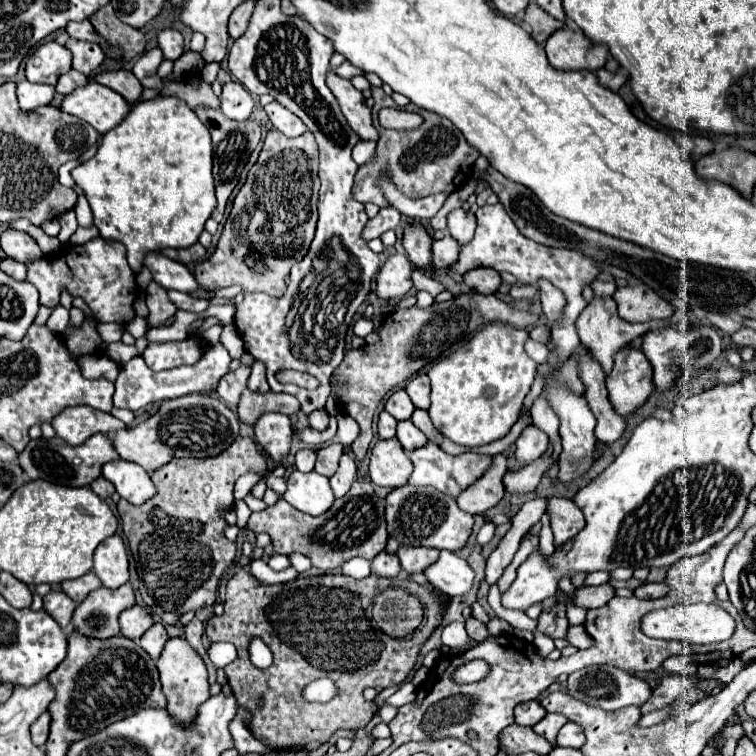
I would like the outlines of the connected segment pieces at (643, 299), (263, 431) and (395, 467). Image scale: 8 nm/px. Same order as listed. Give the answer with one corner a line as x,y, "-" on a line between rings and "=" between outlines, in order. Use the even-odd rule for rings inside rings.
619,287
613,295
619,317
629,323
647,323
653,319
669,319
673,315
673,305
663,301
651,287
=
265,413
255,423
255,439
275,463
283,463
289,455
293,439
289,417
279,413
=
387,439
377,441
371,449
371,463
369,463
369,477
379,487
397,489
407,483
411,475
411,461
407,453
401,449
399,441

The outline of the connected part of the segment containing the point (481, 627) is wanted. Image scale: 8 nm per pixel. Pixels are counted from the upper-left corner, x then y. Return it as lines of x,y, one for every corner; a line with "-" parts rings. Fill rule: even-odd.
465,607
465,609
463,609
463,617
465,617
465,629
467,629
467,635
469,635
473,641
481,643
481,641
485,641
485,639
489,637
485,623
477,621
477,619
471,615
471,607

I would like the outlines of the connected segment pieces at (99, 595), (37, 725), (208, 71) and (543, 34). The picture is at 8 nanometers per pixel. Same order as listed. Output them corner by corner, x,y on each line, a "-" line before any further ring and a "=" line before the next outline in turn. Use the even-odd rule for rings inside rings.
129,583
107,589
99,587
91,591
73,613
73,627
87,637
113,637
119,635
119,613
135,605
135,593
=
43,713
43,715
31,725
31,739
35,741
37,747
43,747
45,741
47,741
47,735
49,735
49,723
51,723
49,713
=
213,62
210,64
205,64
201,70
201,78
204,81
207,81
207,83
209,83
210,85
212,85
217,78
219,69
220,63
=
535,1
529,3
523,21
531,29
531,37
537,41
537,45
545,45
549,35
553,31
557,31
559,27
563,27
563,23
555,21
551,15
547,15
543,9
539,9
539,5
535,5

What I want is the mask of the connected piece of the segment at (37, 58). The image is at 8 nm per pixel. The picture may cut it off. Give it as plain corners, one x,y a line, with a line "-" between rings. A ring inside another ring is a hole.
57,41
43,43
27,61
25,77
31,83
55,85
57,79
71,69
71,53

